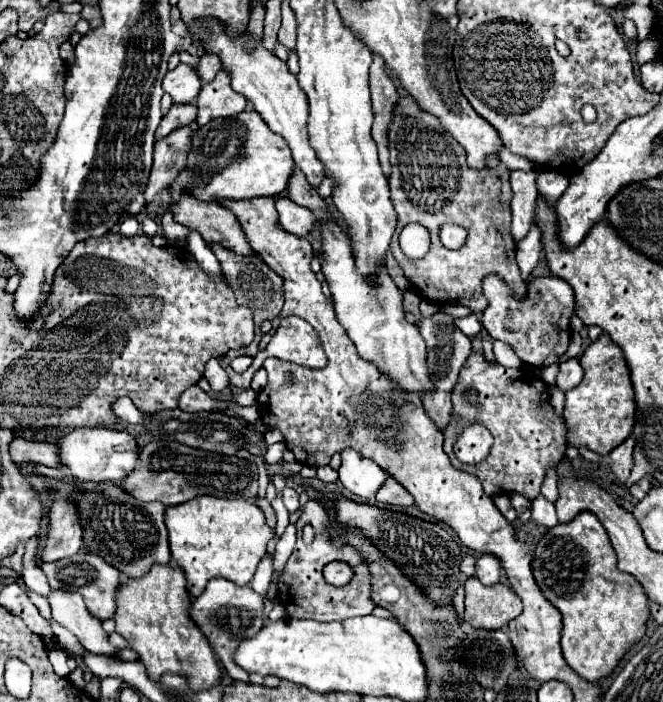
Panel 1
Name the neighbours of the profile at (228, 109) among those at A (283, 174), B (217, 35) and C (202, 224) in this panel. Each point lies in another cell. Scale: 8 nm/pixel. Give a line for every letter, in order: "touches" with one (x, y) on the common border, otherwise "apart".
A: touches (224, 117)
B: touches (233, 87)
C: apart

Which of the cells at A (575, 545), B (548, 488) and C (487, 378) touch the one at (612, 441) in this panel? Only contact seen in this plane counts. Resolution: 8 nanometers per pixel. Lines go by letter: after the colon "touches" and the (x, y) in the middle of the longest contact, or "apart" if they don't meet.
A: apart
B: apart
C: touches (565, 433)

